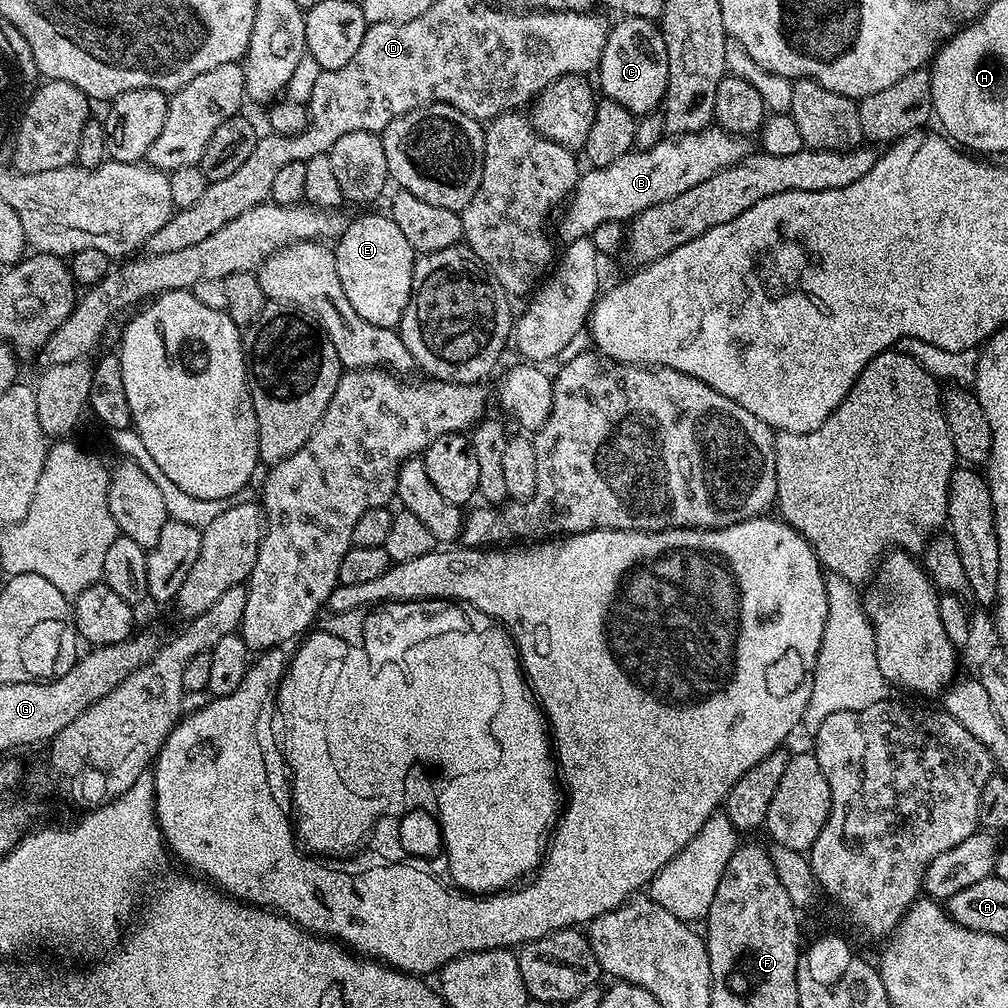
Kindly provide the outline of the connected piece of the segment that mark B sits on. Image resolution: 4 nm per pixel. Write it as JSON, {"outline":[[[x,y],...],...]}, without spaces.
{"outline":[[[715,126],[694,134],[665,138],[652,148],[627,152],[618,162],[601,168],[589,167],[581,175],[560,220],[561,241],[591,237],[602,222],[628,222],[642,210],[678,198],[682,190],[706,182],[723,168],[739,164],[746,155],[745,141]]]}

